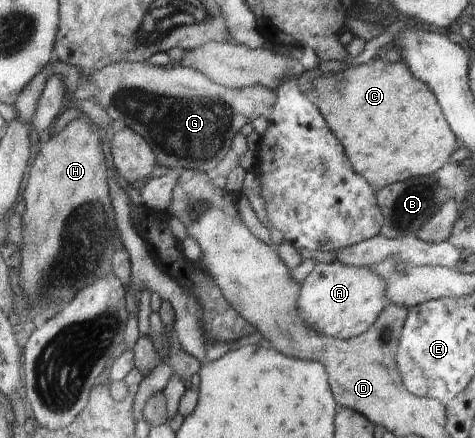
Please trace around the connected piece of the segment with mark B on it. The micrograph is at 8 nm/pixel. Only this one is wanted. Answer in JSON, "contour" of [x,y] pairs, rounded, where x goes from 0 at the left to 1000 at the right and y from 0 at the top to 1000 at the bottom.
{"contour":[[[878,402],[867,409],[838,413],[815,427],[792,432],[789,445],[806,489],[806,516],[798,534],[815,546],[842,541],[876,541],[880,523],[920,486],[939,461],[956,454],[954,438],[920,420],[905,402]]]}

